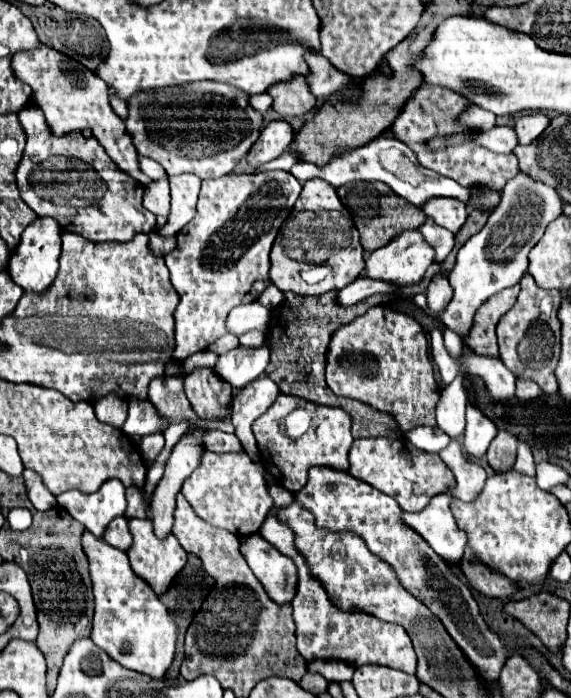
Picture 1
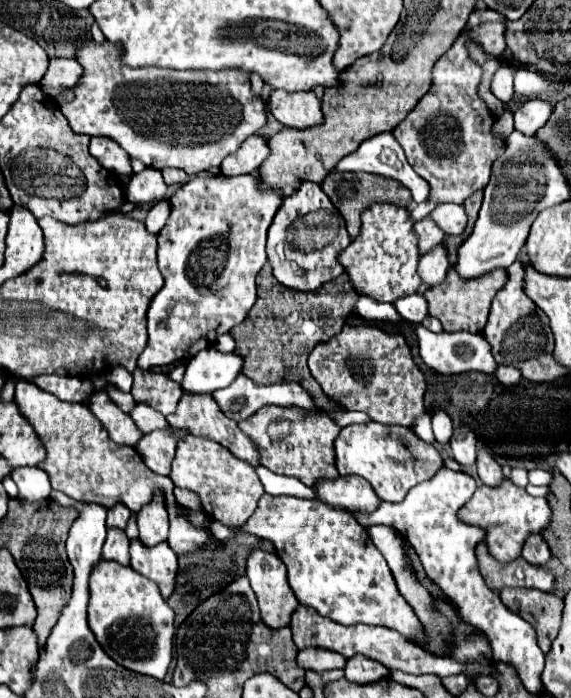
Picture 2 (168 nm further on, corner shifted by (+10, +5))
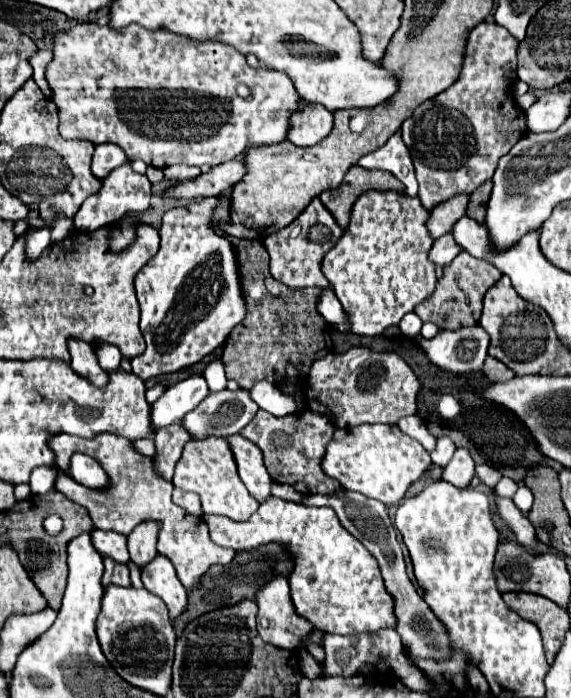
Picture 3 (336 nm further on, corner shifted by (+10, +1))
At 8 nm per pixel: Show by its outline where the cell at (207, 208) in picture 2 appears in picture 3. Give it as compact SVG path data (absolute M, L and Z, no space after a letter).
M218 196L190 202L182 208L172 208L164 214L160 226L160 250L158 254L138 272L136 298L140 302L140 330L146 340L146 352L132 360L132 372L142 380L152 376L178 372L200 362L204 356L224 344L234 326L238 326L246 314L246 298L240 280L240 264L236 246L222 234L216 234L212 226L214 208L220 204Z

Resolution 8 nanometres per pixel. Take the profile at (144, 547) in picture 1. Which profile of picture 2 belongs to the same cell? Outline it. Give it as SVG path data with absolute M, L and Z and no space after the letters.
M134 540L130 542L130 556L132 556L130 566L142 576L156 582L164 600L170 598L170 594L174 592L174 582L178 572L178 558L170 550L170 546L162 542L154 548L146 548L144 544Z

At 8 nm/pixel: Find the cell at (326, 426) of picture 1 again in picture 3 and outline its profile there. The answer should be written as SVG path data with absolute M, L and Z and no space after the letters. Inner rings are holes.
M258 410L254 420L242 428L242 436L252 440L264 454L264 464L266 464L266 470L268 474L272 476L274 482L280 482L280 484L290 484L294 486L298 492L302 494L332 494L336 488L340 488L340 482L330 478L324 470L322 470L322 458L326 454L326 446L328 442L332 440L332 434L334 434L334 426L332 422L322 416L322 414L316 414L316 412L310 412L310 410L304 410L304 412L294 412L294 414L288 414L288 416L272 416L270 412L266 410ZM272 432L286 432L290 434L294 440L292 440L292 446L288 448L276 448L270 440L270 434Z

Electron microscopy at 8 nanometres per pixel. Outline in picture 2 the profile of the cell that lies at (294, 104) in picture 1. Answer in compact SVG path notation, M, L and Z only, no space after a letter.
M274 90L268 98L268 108L272 116L286 128L306 130L324 122L320 100L314 92Z

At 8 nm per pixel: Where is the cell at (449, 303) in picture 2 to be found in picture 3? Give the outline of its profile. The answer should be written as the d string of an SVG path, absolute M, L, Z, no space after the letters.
M460 252L450 266L444 268L436 290L414 308L422 322L432 322L440 330L460 330L466 326L476 326L482 316L482 298L488 288L492 288L502 278L502 272L486 260L478 260L466 252Z

